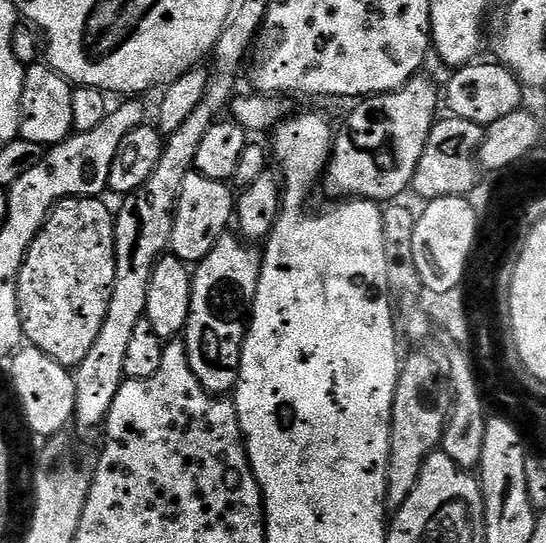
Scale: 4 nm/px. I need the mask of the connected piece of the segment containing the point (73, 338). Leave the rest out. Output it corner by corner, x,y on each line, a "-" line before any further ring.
67,197
64,201
59,201
48,214
46,223
41,227
39,235
34,239
34,243
28,249
28,254
24,256
24,262
20,268
20,277
16,281
18,291
18,303
20,304
20,326
24,329
24,337
27,344
33,349
41,349
50,359
54,359
59,365
64,365
68,370
75,370
77,365
90,355
90,347
94,347
94,339
98,339
98,331
102,331
102,323
106,319
106,311
110,303
110,295
114,287
116,278
116,223
114,217
106,209
100,199
94,197

